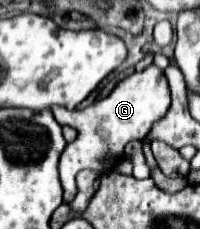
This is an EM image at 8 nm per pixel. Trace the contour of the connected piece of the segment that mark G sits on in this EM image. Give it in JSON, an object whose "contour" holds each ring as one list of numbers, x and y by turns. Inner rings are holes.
{"contour":[[150,64,142,72,134,72,120,80,114,90,102,98,90,104,88,108,82,110,66,110,66,108,54,108,52,114,58,118,58,124,62,126,72,126,78,130,78,138,68,144,60,156,60,182,62,188,66,190,66,202,68,198,72,200,76,196,76,174,82,168,92,168,96,172,102,172,102,158,114,158,120,160,124,146,132,140,142,140,152,124,166,114,170,108,170,92,164,90,164,72]]}

